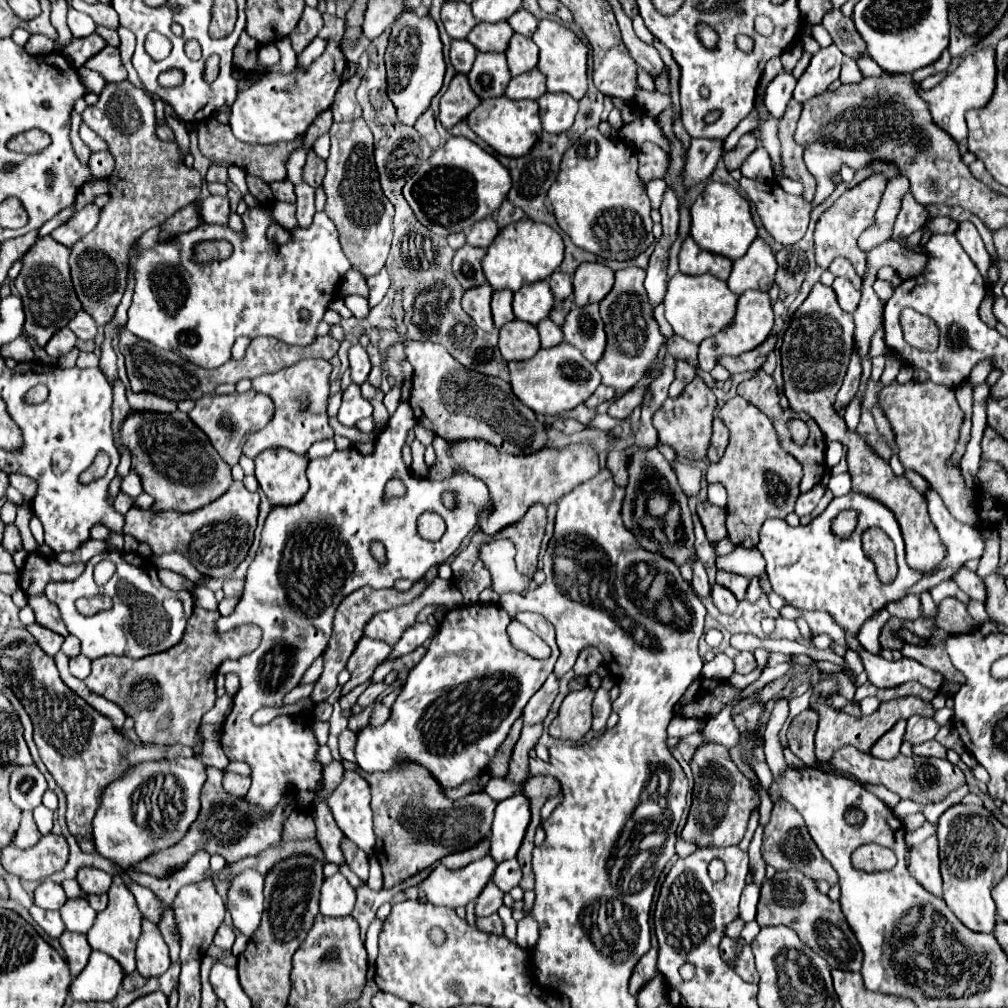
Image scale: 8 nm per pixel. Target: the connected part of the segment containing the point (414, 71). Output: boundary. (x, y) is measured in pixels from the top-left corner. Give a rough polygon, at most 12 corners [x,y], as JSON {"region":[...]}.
{"region":[[403,12],[385,54],[387,94],[413,126],[443,86],[429,16]]}

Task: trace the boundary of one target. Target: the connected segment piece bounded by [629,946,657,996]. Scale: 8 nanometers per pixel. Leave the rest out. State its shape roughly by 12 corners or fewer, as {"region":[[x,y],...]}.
{"region":[[657,948],[641,958],[629,980],[633,996],[657,976]]}

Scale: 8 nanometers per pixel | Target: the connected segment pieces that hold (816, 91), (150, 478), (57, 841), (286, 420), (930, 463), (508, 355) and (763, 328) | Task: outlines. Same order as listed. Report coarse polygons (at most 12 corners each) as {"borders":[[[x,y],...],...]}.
{"borders":[[[821,48],[797,80],[793,98],[803,104],[839,78],[843,54]],[[131,412],[121,444],[155,500],[195,512],[231,468],[185,412]],[[63,836],[25,850],[7,846],[1,864],[23,880],[45,880],[69,860]],[[299,360],[253,380],[275,404],[243,454],[295,454],[333,438],[331,364]],[[891,382],[877,404],[899,460],[977,524],[975,496],[951,468],[963,412],[955,392]],[[523,320],[507,322],[499,350],[507,362],[533,358],[537,328]],[[743,292],[725,330],[699,344],[699,366],[757,348],[773,328],[769,294]]]}

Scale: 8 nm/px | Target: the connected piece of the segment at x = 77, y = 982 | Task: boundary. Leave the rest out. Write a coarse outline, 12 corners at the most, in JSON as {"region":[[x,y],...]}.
{"region":[[91,952],[71,982],[77,1002],[111,1002],[123,980],[119,962]]}

